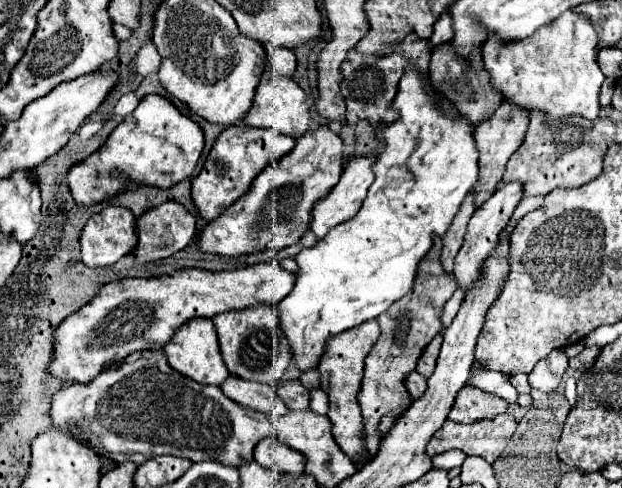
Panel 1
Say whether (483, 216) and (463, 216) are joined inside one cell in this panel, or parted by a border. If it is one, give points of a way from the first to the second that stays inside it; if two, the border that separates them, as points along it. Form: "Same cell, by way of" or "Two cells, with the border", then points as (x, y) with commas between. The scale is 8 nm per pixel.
Two cells, with the border (453, 272), (456, 255), (464, 244), (468, 223), (477, 208)

